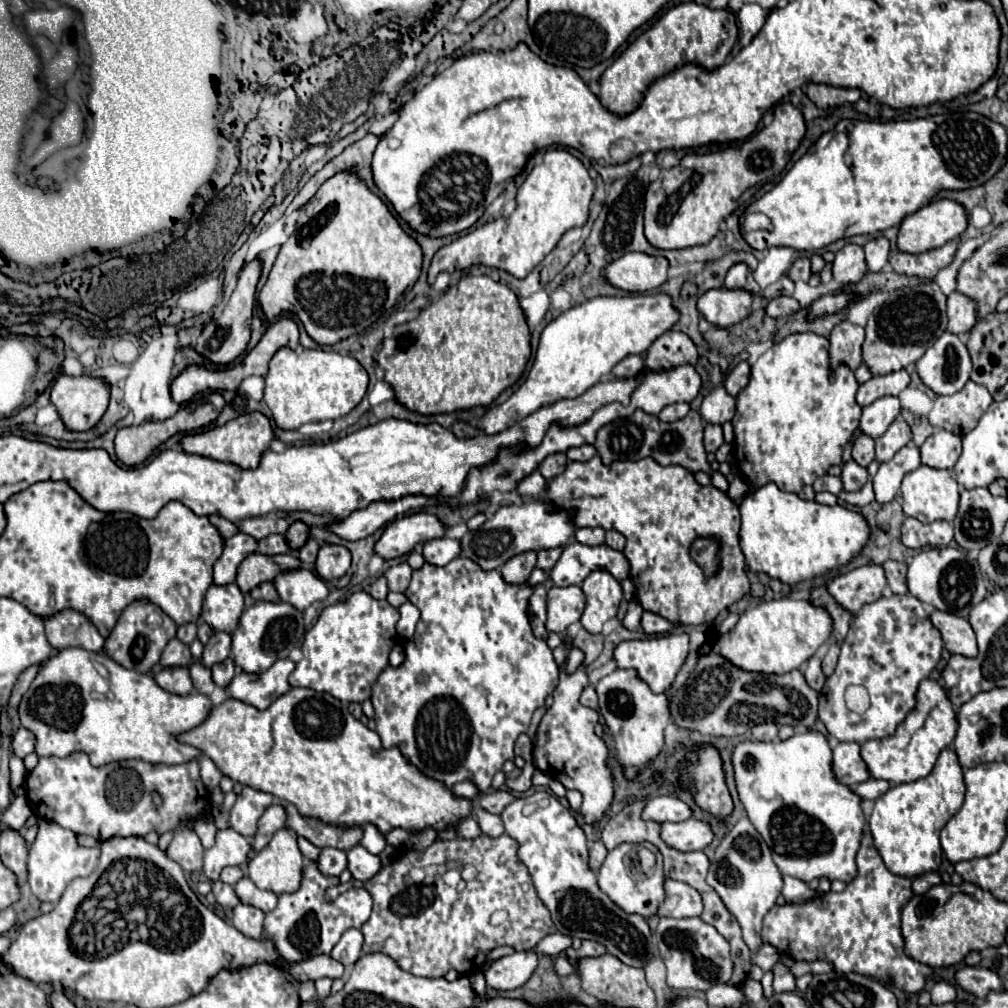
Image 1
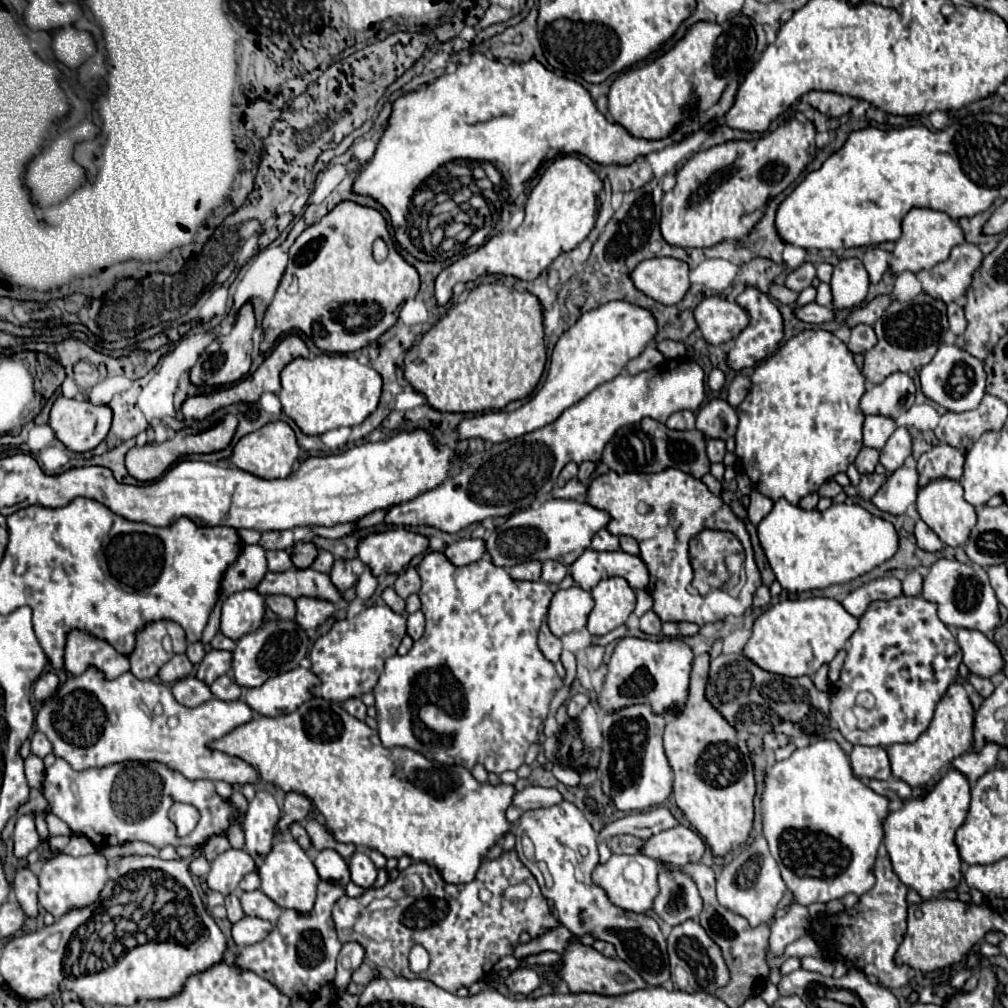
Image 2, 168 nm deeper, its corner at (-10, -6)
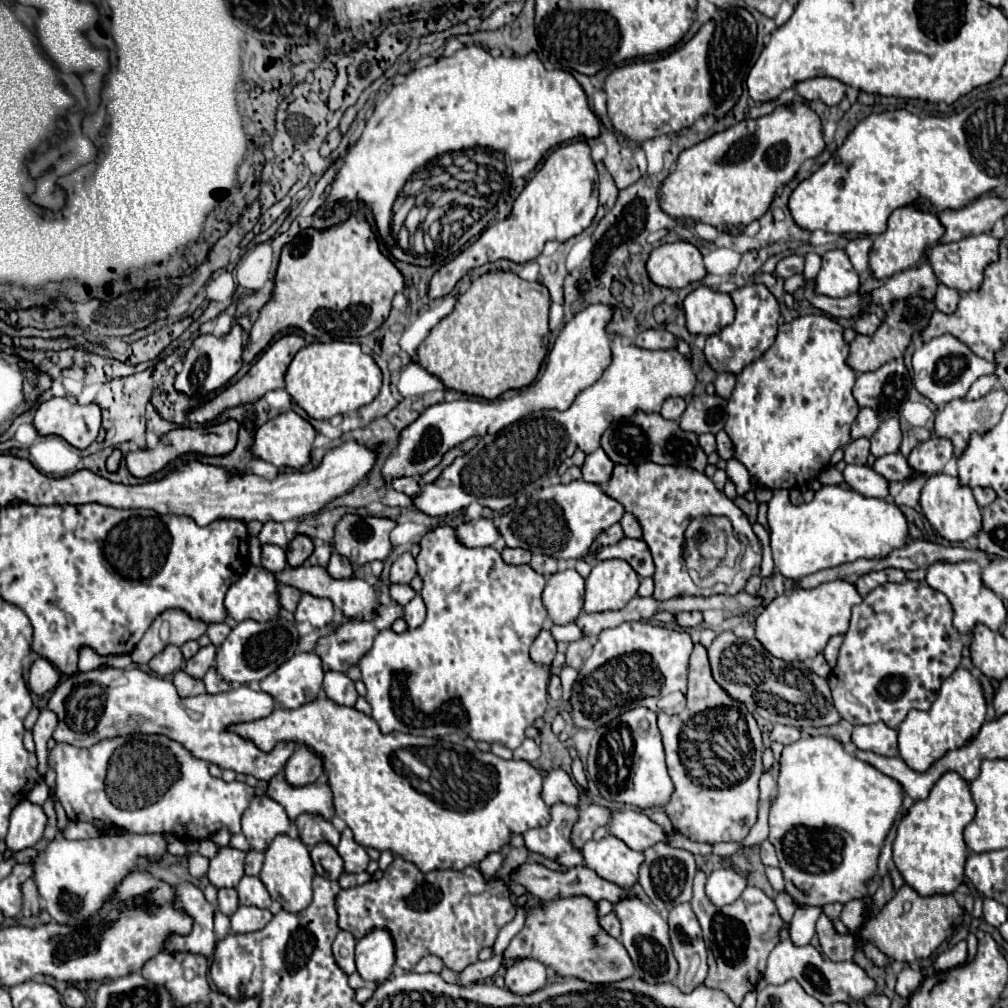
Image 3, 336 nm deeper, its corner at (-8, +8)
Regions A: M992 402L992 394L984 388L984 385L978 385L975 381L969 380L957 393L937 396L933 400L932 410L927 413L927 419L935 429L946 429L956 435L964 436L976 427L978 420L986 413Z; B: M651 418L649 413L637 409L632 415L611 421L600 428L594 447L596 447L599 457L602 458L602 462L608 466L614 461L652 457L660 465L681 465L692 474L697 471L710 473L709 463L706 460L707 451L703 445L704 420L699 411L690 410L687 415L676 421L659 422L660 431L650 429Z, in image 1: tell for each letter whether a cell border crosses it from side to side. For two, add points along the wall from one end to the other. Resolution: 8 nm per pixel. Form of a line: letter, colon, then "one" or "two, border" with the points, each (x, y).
A: one
B: one

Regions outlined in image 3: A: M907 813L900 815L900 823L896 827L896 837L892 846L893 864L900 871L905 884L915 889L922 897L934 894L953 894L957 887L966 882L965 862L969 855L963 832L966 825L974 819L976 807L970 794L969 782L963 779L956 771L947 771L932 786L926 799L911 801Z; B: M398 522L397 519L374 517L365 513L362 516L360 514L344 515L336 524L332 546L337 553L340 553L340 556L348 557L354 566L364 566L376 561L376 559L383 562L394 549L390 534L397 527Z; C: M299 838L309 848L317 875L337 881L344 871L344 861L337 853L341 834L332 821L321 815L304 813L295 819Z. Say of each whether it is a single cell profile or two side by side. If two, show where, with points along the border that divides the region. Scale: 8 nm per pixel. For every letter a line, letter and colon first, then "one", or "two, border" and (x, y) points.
A: one
B: one
C: two, border (336, 847), (326, 840), (322, 840), (309, 848)

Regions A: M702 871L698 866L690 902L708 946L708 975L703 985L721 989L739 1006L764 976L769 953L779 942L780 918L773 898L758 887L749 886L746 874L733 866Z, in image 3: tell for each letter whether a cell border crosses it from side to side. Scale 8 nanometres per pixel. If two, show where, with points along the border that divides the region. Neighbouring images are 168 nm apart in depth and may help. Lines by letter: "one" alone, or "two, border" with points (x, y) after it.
A: two, border (708, 871), (704, 885), (705, 894), (718, 906), (737, 899), (748, 886)

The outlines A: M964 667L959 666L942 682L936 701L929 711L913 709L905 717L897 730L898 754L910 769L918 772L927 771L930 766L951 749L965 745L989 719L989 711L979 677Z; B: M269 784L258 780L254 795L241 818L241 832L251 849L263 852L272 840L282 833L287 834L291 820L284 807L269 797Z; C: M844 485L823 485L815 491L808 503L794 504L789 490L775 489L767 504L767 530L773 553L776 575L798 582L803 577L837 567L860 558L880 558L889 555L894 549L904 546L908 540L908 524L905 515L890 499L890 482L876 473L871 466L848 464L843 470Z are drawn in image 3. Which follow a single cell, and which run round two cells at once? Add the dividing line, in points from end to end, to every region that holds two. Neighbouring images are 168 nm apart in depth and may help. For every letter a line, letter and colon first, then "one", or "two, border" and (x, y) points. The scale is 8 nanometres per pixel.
A: one
B: one
C: two, border (844, 485), (866, 496), (889, 499)

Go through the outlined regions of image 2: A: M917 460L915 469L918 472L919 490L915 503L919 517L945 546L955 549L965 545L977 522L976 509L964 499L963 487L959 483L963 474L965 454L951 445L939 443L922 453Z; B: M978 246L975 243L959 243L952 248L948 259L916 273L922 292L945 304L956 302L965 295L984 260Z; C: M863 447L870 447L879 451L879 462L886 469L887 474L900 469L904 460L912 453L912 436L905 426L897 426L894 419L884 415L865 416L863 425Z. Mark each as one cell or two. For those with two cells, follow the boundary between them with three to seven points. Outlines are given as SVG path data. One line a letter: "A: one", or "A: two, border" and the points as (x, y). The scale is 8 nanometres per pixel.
A: two, border (958, 481), (945, 477), (936, 478), (927, 482), (919, 490)
B: one
C: two, border (897, 426), (887, 439), (879, 452)

